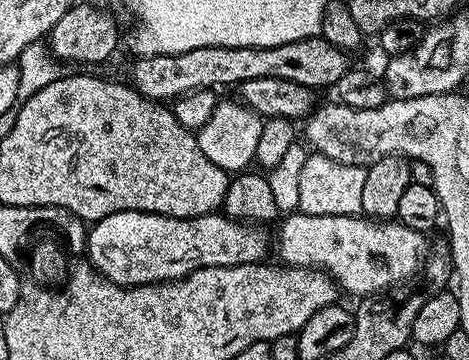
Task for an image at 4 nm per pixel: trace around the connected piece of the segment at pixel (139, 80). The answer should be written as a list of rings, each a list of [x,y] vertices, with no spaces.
[[[322,36],[293,40],[289,44],[276,46],[193,48],[193,52],[154,54],[148,58],[136,57],[136,62],[131,66],[129,82],[141,96],[164,104],[195,90],[218,91],[219,86],[237,88],[245,80],[262,78],[289,80],[293,84],[301,84],[310,90],[322,92],[326,86],[327,89],[335,87],[341,76],[345,76],[349,68],[347,58],[348,51],[329,44]]]

